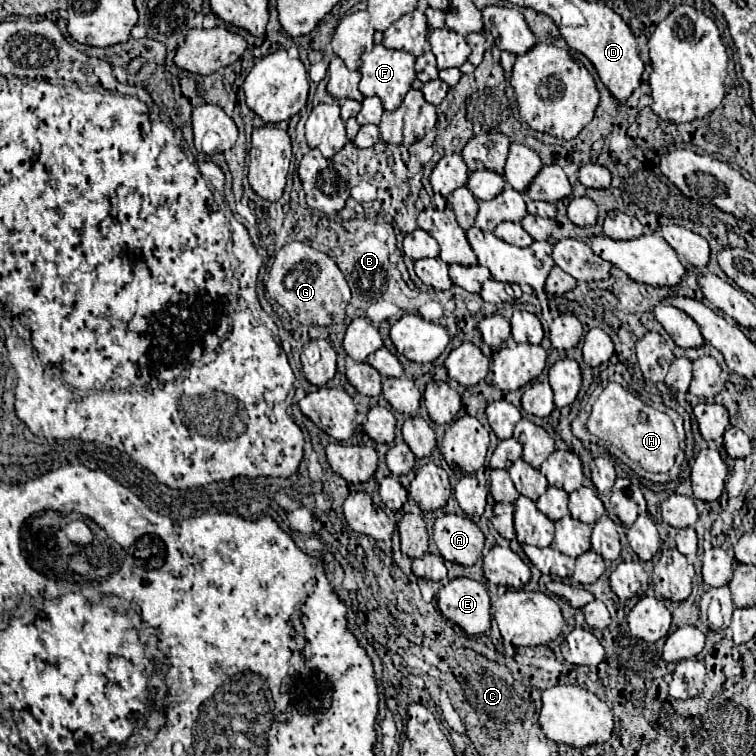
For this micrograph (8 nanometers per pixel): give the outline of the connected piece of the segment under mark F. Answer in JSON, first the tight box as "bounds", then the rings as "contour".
{"bounds":[360,45,416,111],"contour":[[[374,45],[370,53],[364,53],[362,57],[362,67],[360,67],[362,79],[360,79],[360,93],[364,97],[380,97],[384,111],[392,111],[400,107],[400,101],[412,87],[416,73],[414,73],[414,57],[406,51],[396,51],[396,49],[386,49],[384,45]]]}

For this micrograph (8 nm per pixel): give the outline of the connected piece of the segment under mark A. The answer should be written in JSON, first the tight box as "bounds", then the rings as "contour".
{"bounds":[434,515,484,567],"contour":[[[444,515],[434,523],[434,543],[446,561],[470,567],[482,555],[484,533],[468,517]]]}

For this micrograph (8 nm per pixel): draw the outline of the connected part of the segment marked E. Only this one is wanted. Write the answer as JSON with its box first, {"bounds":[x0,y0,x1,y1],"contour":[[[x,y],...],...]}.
{"bounds":[438,579,490,635],"contour":[[[474,579],[448,581],[438,593],[438,609],[468,635],[480,635],[490,629],[490,597],[486,587]]]}

